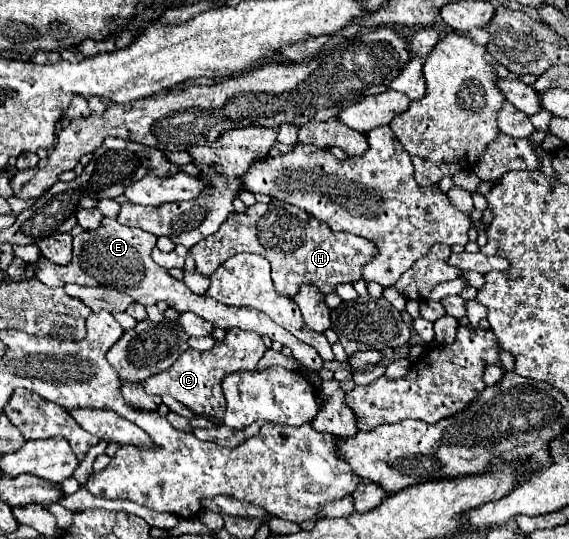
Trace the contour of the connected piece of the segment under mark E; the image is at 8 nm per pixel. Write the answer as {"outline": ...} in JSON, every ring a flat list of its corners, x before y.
{"outline":[[104,218,102,224,96,230,84,230,74,238,74,258,66,266,58,266,46,258,38,260,36,278,44,282,46,286,64,286,64,284,80,284,80,286,112,286,114,290,124,290,124,294,132,294,138,304,152,306,156,302,166,302,170,308,176,308,178,312,194,312,200,318,214,324,214,328,222,330,250,330,262,336,268,336,270,340,276,340,292,350,292,356,300,360,308,370,318,372,324,368,324,360,312,348,310,344,304,344,294,334,272,322,266,314,252,310,252,308,236,308,236,306,224,306,208,296,194,294,186,288,184,282,172,278,164,268,160,268,152,260,152,250,156,246,156,236,150,232,144,232,140,228,130,228,124,224,118,224,116,218]]}

